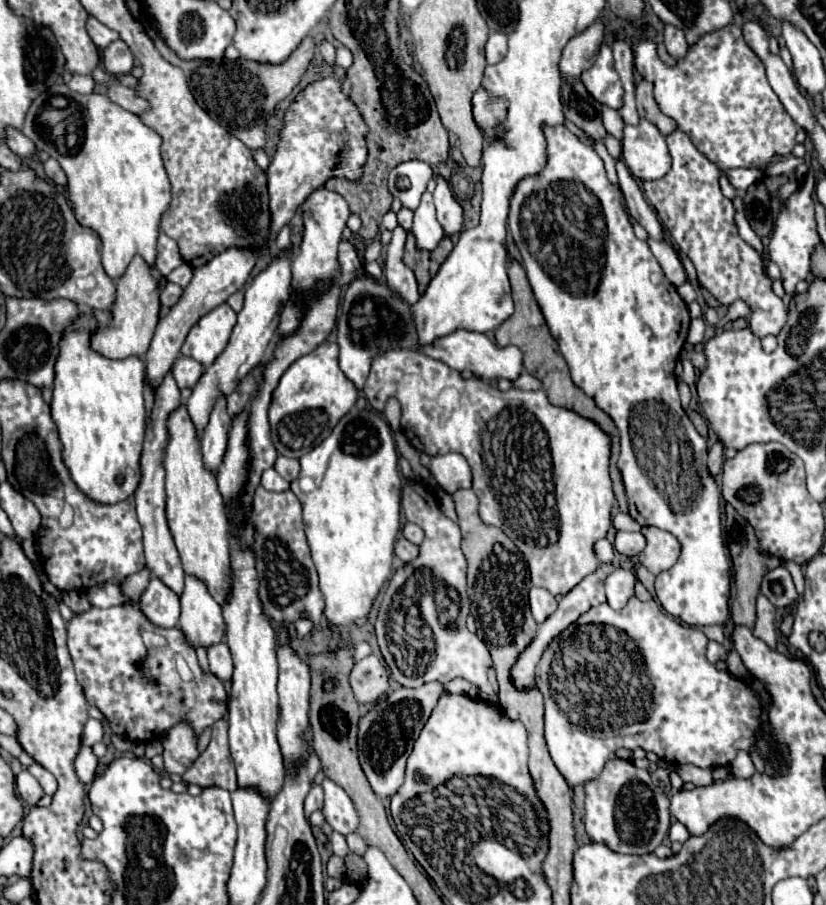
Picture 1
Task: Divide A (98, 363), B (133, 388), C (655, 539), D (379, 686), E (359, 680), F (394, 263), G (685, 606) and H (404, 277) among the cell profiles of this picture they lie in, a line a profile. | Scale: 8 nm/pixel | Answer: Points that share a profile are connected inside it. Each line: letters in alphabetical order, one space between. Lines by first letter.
A B
C
D E
F H
G

